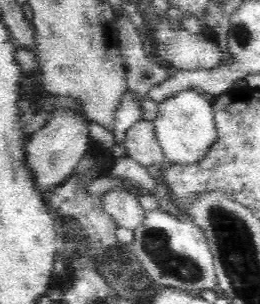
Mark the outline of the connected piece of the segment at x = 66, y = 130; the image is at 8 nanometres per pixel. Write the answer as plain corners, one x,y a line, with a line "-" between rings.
70,107
57,109
52,113
51,120
42,128
32,133
26,147
26,162
34,173
38,189
46,194
48,187
59,186
74,173
79,161
91,149
91,138
87,126
89,121
83,112

